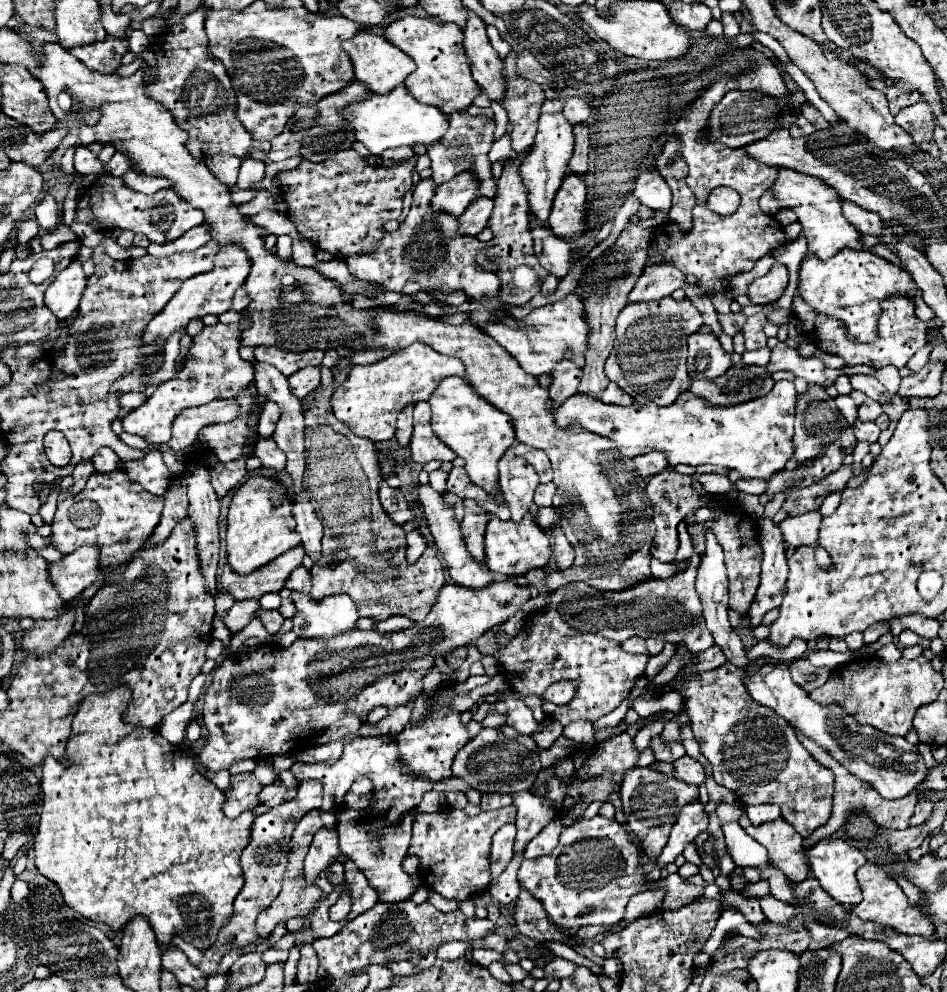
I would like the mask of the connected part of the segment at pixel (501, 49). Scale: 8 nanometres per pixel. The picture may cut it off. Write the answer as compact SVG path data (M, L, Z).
M487 26L487 36L489 36L489 40L491 40L491 46L493 46L495 52L499 54L499 58L505 58L505 56L511 52L511 46L509 46L501 36L499 36L497 28Z

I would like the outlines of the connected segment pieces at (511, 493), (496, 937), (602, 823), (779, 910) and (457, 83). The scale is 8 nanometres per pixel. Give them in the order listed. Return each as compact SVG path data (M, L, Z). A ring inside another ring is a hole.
M515 446L499 460L499 486L511 510L511 520L521 520L533 504L533 492L539 486L539 478L531 464L515 456Z
M493 932L493 934L489 934L489 936L483 938L483 948L495 950L495 952L503 952L503 950L505 950L505 940L507 940L505 936Z
M603 816L565 826L557 848L547 856L523 860L517 878L521 886L525 886L535 898L543 902L553 924L567 932L587 924L617 924L625 914L629 898L645 890L665 888L665 910L681 908L681 904L689 904L703 896L703 886L689 884L679 874L669 874L667 878L647 882L643 852L631 840L631 834L623 828L623 824Z
M765 896L765 898L759 898L761 900L761 908L763 908L763 914L767 916L767 920L771 922L789 922L793 916L795 916L795 910L791 904L785 904L785 902L779 902L775 900L773 896Z
M405 14L405 18L385 26L383 36L411 56L417 64L417 70L405 80L405 88L415 100L433 104L445 114L451 114L465 110L479 94L479 84L473 80L469 72L469 60L465 60L465 52L461 50L461 28L457 24L435 22L431 16Z

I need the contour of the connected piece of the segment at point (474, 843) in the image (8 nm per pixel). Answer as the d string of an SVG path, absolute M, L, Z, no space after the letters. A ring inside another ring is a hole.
M513 806L481 812L475 818L469 818L463 810L457 808L445 808L433 814L419 812L413 822L409 854L419 856L419 874L423 882L443 898L453 898L459 902L481 890L487 890L491 838L503 824L515 822L515 812L517 810Z

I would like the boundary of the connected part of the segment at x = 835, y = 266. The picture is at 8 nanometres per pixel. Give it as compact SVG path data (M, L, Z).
M843 248L831 260L821 260L813 254L807 254L805 260L811 262L803 262L799 270L799 296L817 314L841 320L847 336L861 344L871 344L879 338L877 322L881 316L881 304L887 298L895 294L915 298L917 294L917 284L913 284L913 278L903 268L871 252Z

